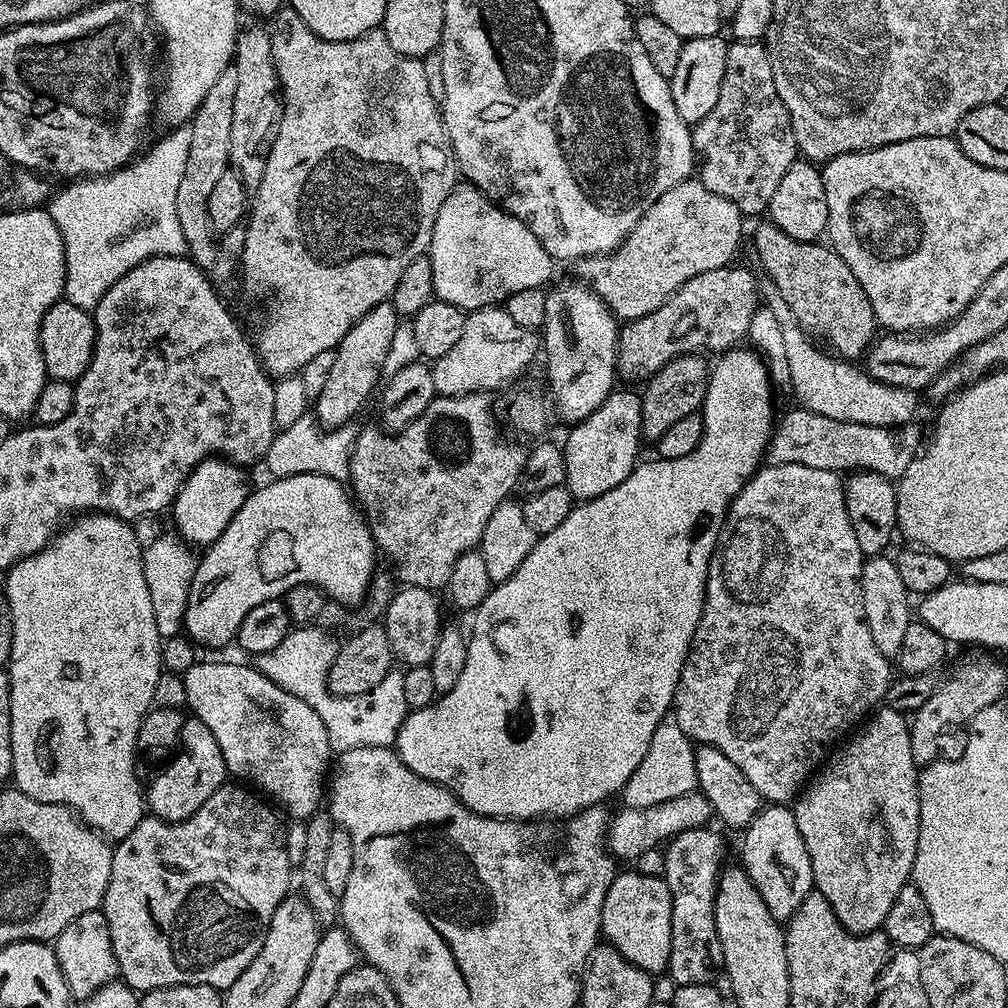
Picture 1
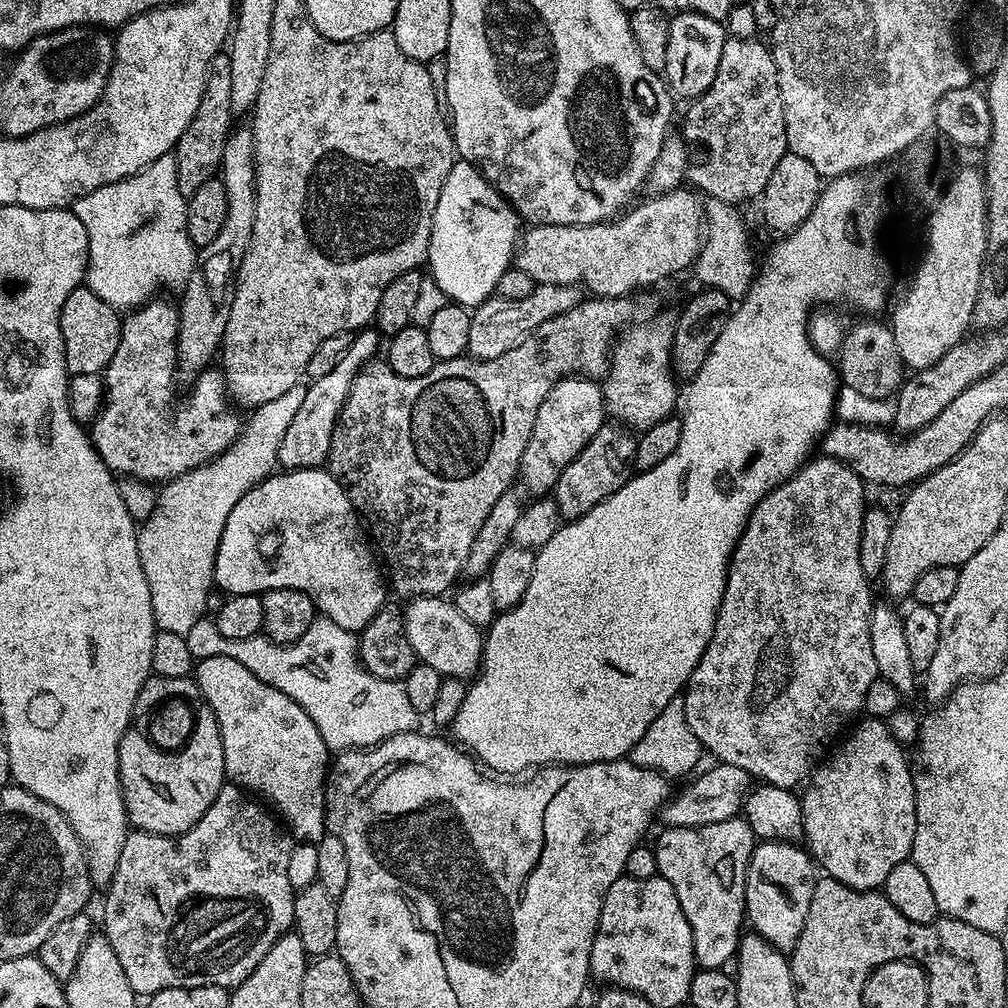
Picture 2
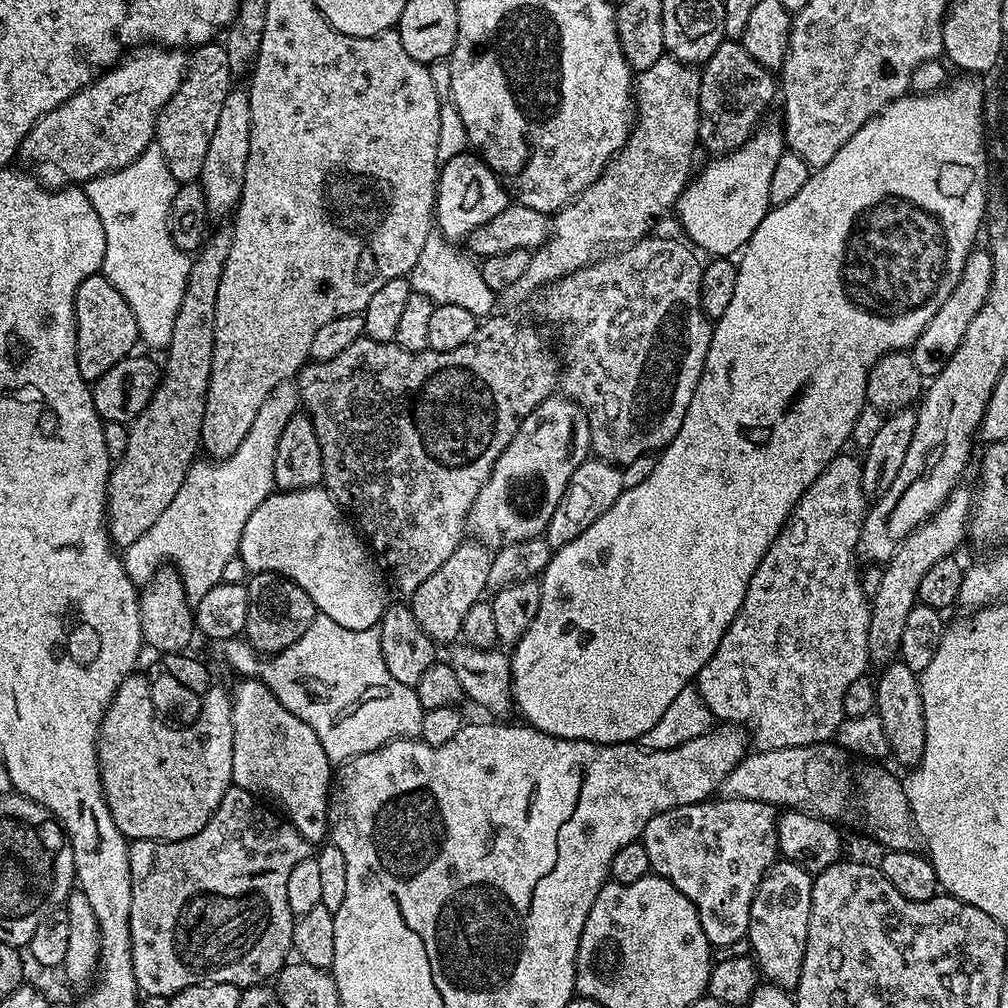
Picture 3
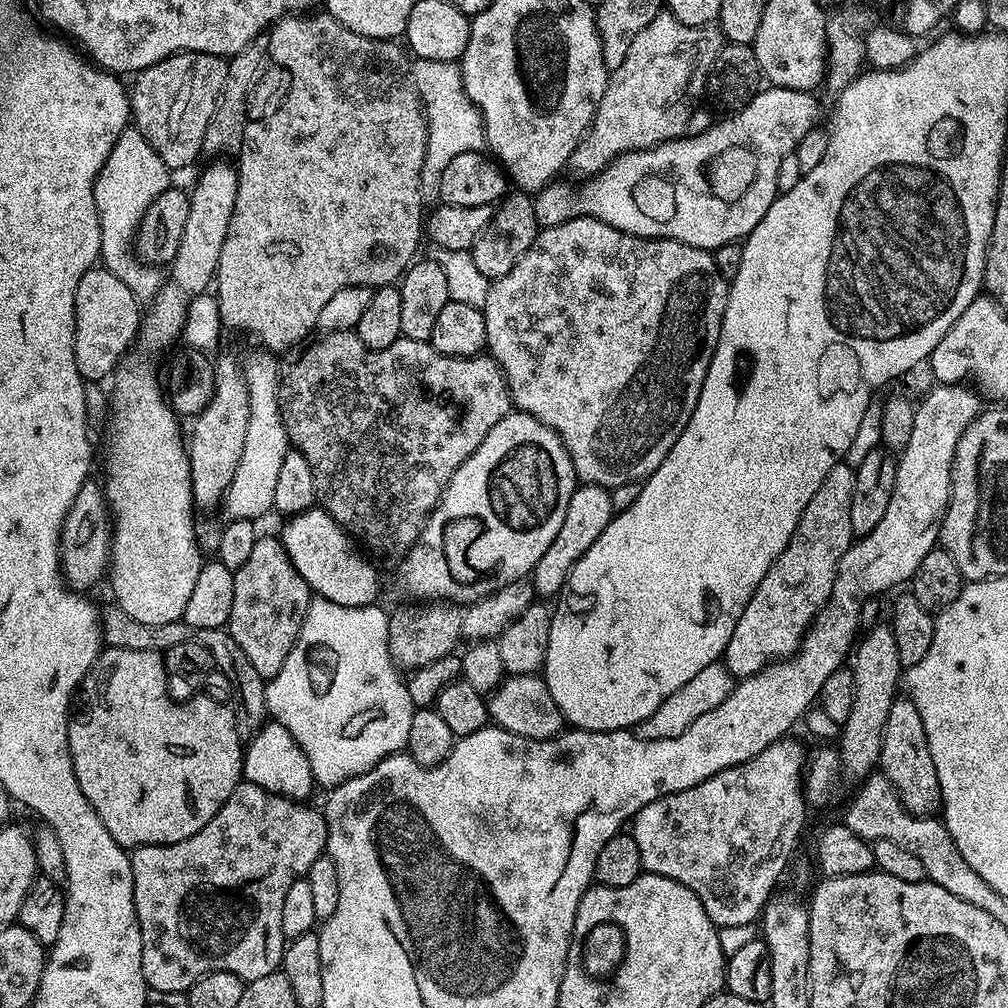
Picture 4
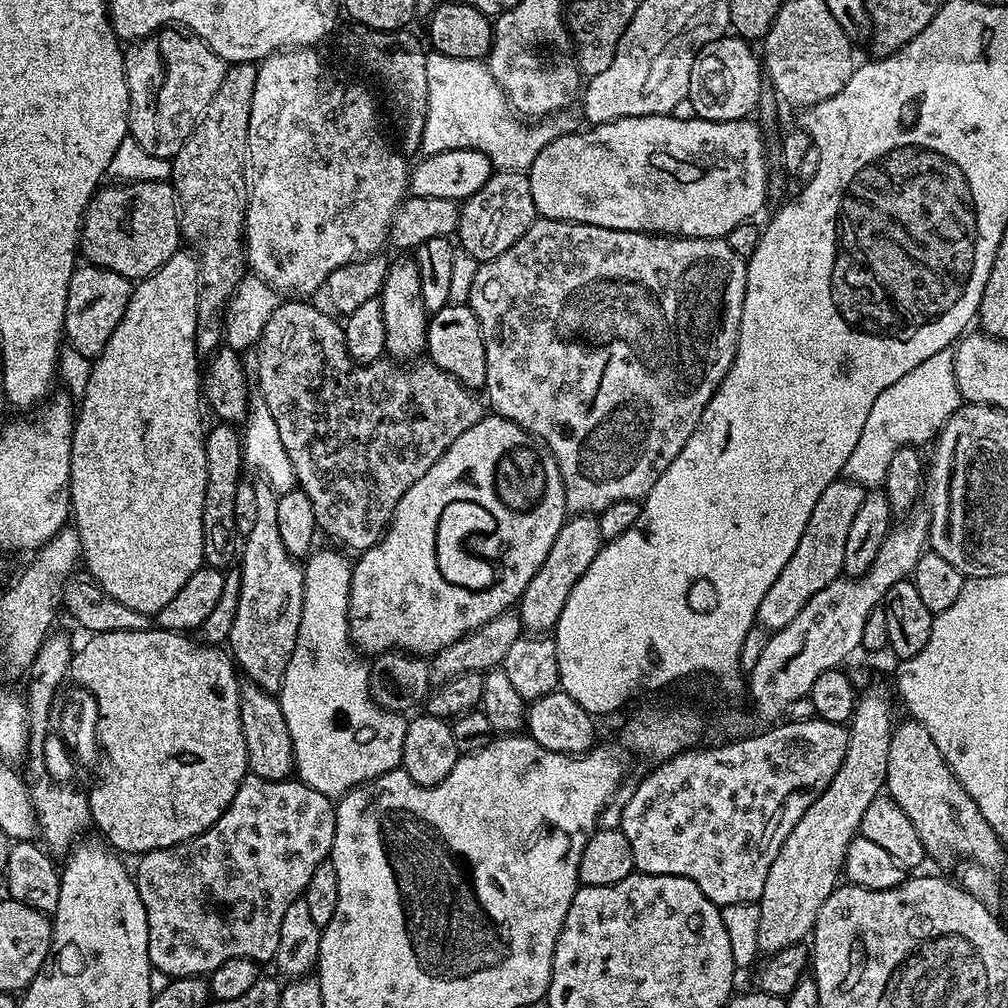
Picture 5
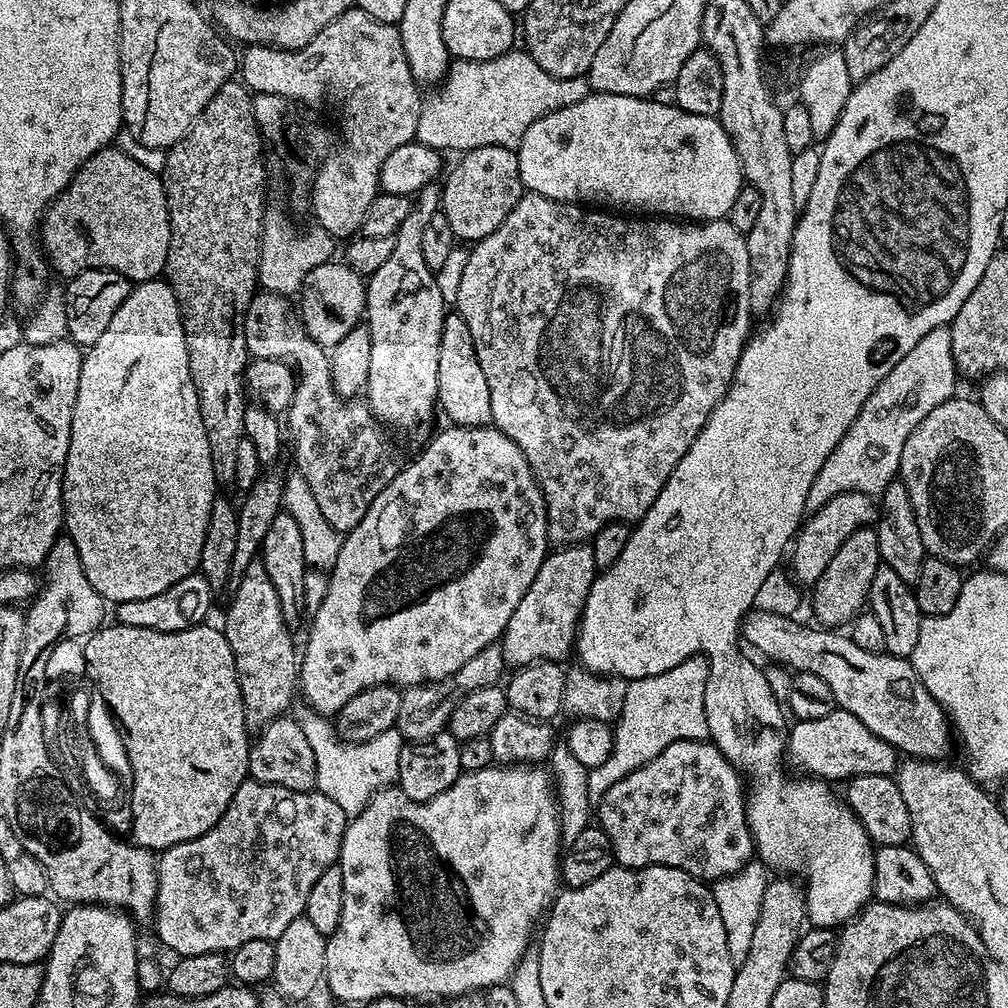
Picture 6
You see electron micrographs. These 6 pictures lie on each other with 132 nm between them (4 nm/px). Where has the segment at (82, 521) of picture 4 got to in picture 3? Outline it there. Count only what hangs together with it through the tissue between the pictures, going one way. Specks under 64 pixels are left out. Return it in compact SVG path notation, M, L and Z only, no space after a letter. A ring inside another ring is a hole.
M227 227L215 232L216 229L191 257L186 294L182 294L182 306L178 306L178 318L174 318L174 334L170 334L166 349L168 361L162 364L160 385L146 410L142 410L127 429L125 454L111 465L108 473L106 523L113 545L120 550L129 548L162 518L162 510L174 502L174 494L178 494L188 469L198 456L202 414L214 358L214 305L218 302L218 282L222 282L222 266L226 266L226 254L230 254L232 241Z

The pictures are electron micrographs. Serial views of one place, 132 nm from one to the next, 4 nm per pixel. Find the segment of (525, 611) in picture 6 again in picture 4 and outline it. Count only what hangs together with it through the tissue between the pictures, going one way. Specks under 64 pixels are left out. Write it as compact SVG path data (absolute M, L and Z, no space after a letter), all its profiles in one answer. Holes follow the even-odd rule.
M586 483L575 488L570 498L570 506L566 506L566 518L562 518L562 526L558 529L558 534L554 534L554 542L546 546L546 554L542 554L542 558L538 558L538 562L532 567L530 583L537 597L555 597L563 592L572 567L578 562L578 558L582 558L582 554L586 554L586 550L590 550L590 546L594 546L598 534L606 530L613 515L609 489Z

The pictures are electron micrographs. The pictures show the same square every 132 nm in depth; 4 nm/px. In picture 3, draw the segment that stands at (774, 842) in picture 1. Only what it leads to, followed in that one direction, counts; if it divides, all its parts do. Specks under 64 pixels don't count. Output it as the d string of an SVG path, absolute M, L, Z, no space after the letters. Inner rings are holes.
M780 858L771 864L766 871L758 890L754 894L754 902L750 902L750 922L746 944L752 947L759 975L767 983L777 984L785 990L795 990L802 978L802 958L806 958L806 934L810 930L810 906L812 905L813 873L807 872L802 866Z

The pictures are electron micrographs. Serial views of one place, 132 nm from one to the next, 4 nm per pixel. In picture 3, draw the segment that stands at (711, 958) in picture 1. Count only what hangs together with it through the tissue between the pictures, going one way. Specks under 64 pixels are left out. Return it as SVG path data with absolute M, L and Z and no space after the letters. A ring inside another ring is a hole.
M709 798L698 804L678 806L674 810L654 814L654 818L646 822L642 843L646 854L650 854L651 871L678 886L678 890L682 890L682 894L690 898L702 922L702 930L708 943L713 949L720 950L738 943L739 940L741 943L747 937L750 902L754 902L754 894L762 882L764 871L778 859L778 812L771 804L753 800L716 799Z

